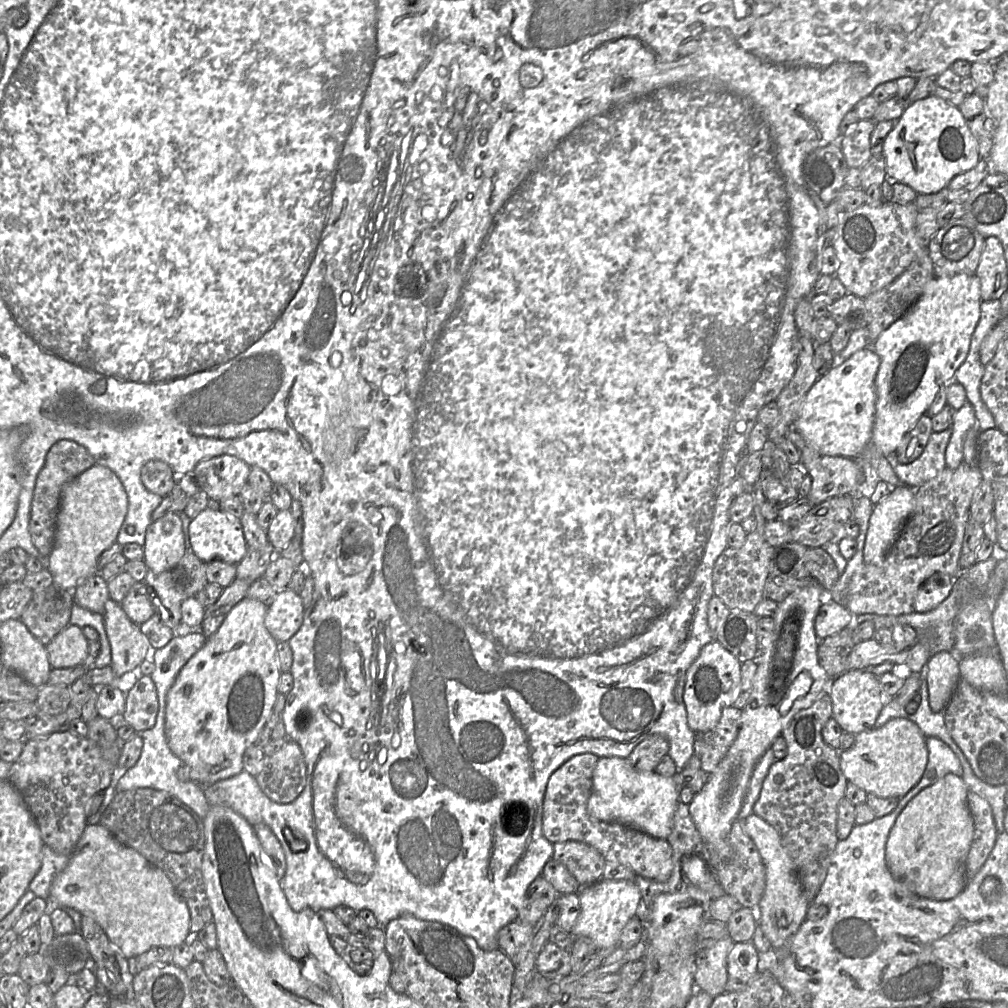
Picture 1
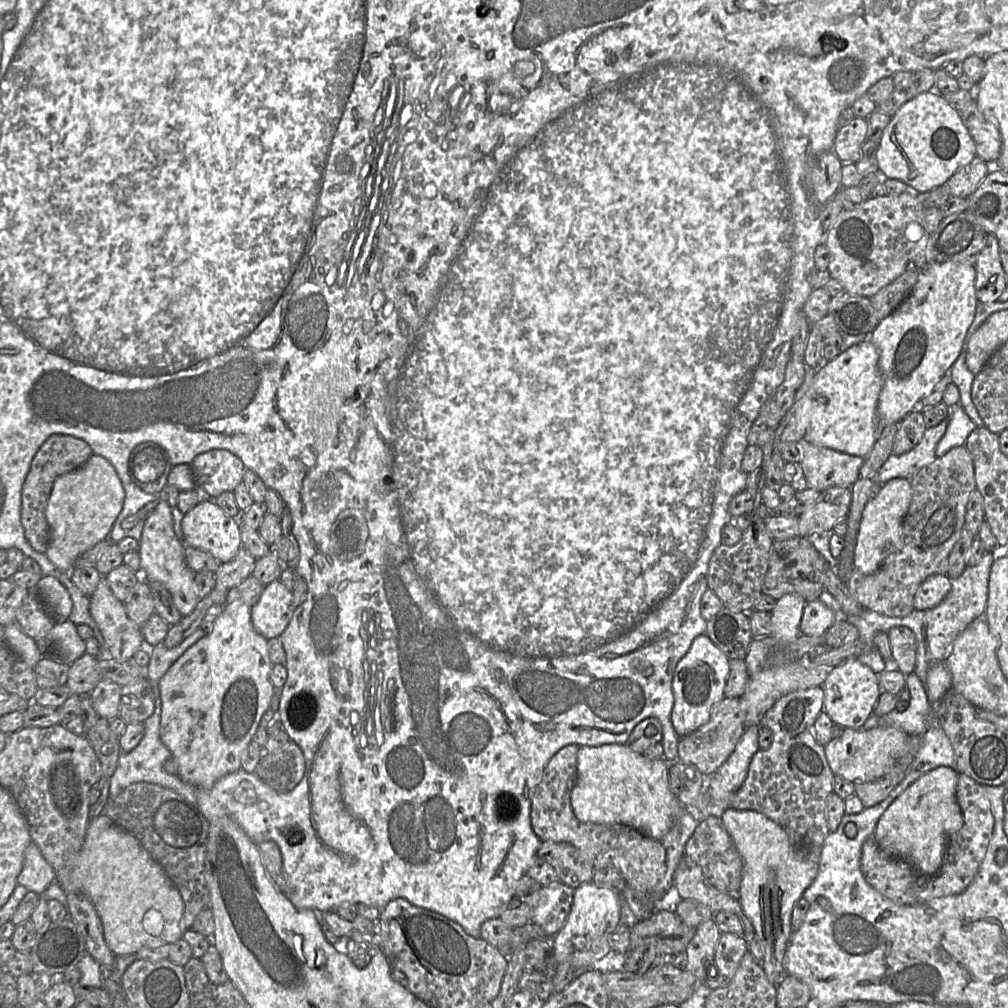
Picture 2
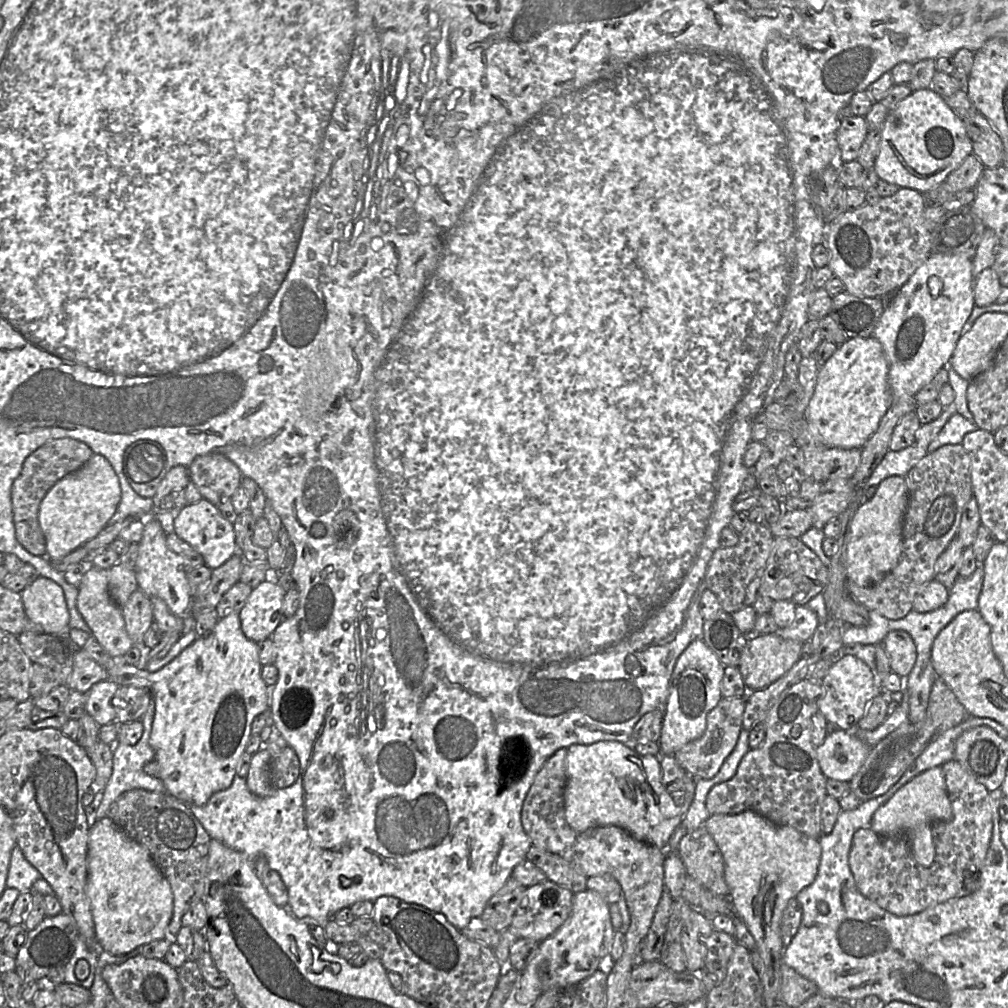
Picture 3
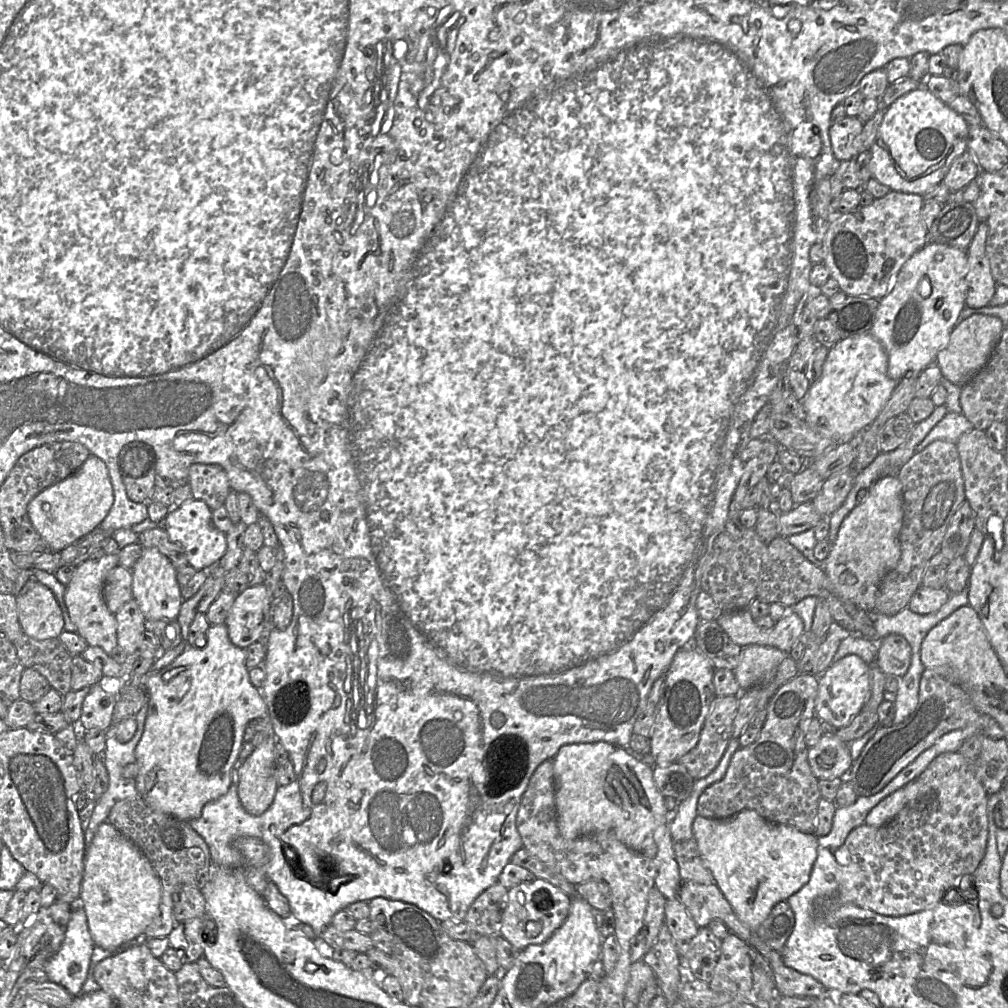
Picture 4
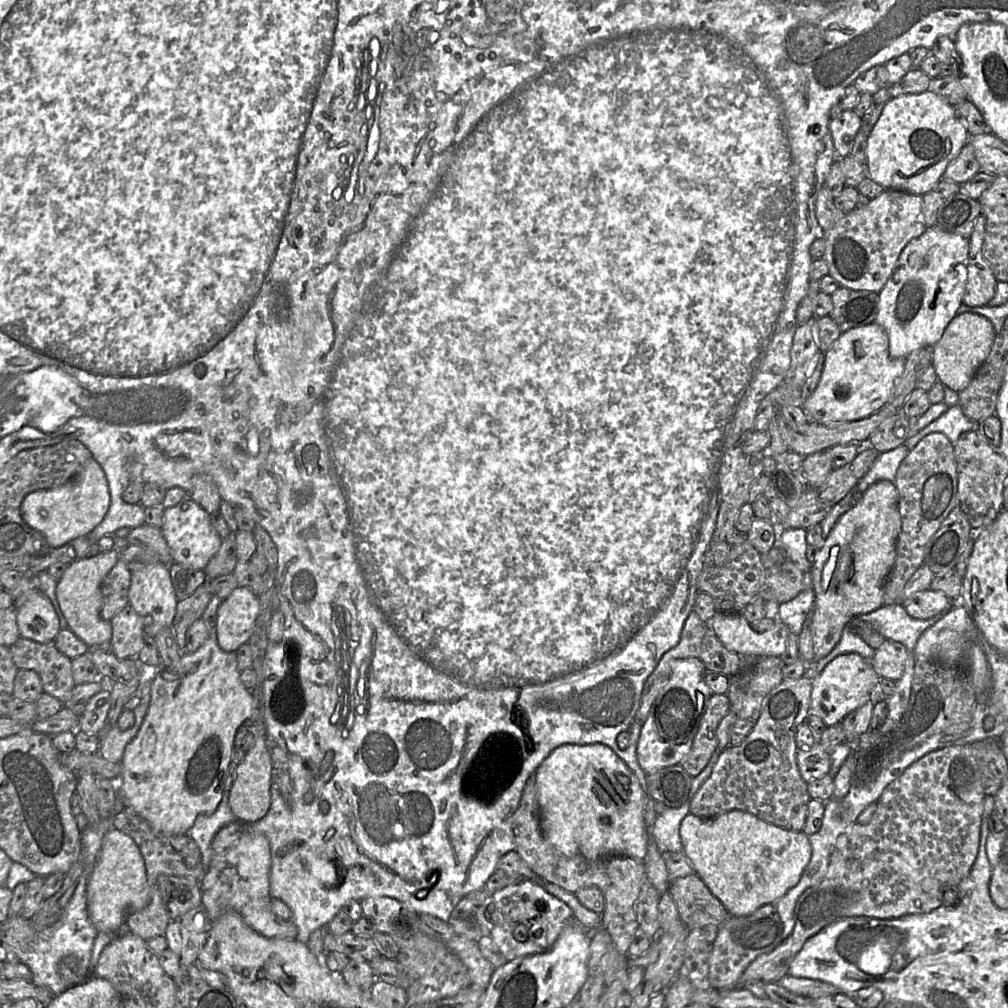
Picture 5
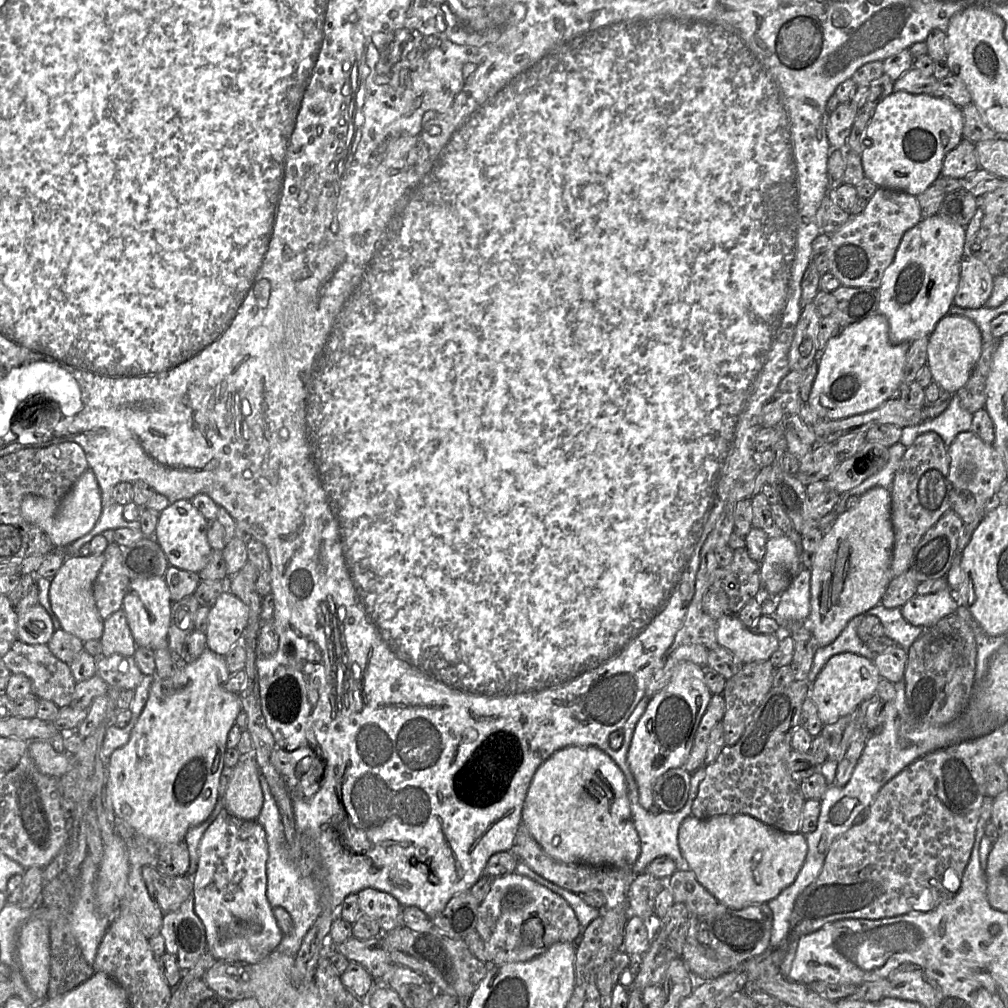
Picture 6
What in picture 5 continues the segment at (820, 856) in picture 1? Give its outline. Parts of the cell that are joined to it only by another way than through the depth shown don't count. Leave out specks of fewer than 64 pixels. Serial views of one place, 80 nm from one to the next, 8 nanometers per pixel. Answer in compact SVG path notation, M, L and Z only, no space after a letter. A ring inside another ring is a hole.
M803 676L799 679L782 680L772 689L765 697L759 719L746 739L740 745L728 746L720 753L710 777L691 802L691 814L700 818L714 818L732 810L741 810L787 830L803 830L808 803L812 798L807 790L807 782L802 778L797 765L798 748L795 736L798 726L808 717L812 688L813 681Z

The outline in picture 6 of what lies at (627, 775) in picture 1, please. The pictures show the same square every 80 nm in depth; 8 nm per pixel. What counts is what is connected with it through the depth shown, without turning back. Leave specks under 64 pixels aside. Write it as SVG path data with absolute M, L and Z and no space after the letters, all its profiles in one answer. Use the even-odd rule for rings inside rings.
M594 746L564 747L540 766L527 792L522 824L549 856L563 863L632 866L641 852L625 776Z

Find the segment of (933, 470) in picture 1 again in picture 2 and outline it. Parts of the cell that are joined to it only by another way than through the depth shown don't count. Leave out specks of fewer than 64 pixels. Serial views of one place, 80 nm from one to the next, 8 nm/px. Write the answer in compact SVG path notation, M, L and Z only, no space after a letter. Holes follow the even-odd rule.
M949 419L937 426L925 430L922 440L909 452L891 454L882 465L876 476L876 482L883 485L894 478L910 478L922 467L931 464L937 458L936 448L946 432Z

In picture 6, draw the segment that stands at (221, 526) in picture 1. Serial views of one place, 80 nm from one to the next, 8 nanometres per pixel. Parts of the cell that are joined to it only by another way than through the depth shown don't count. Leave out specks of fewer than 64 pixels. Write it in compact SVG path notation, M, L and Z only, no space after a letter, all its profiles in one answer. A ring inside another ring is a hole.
M180 499L170 503L159 513L159 520L153 535L170 566L199 573L208 563L213 549L208 538L208 520L194 507L190 500Z

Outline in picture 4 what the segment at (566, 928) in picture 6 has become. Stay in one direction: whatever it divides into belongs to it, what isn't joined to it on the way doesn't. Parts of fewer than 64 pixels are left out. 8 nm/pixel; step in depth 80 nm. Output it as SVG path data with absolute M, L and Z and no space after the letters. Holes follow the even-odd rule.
M535 879L509 889L502 912L500 937L522 951L530 945L547 941L567 919L572 898L547 881Z

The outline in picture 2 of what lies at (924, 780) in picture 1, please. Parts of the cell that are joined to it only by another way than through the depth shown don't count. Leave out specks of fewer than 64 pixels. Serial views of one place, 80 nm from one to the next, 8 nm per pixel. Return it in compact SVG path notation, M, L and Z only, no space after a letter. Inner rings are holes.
M933 725L921 737L921 745L903 780L893 789L891 797L897 798L925 773L946 766L956 770L956 757L952 744L938 725Z

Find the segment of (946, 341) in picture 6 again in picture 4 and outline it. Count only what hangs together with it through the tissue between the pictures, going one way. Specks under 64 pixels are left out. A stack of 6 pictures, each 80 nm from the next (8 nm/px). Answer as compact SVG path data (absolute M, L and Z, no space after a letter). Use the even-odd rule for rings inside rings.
M973 314L959 322L953 329L948 345L936 358L944 379L963 387L988 363L1003 331L999 317L986 314Z

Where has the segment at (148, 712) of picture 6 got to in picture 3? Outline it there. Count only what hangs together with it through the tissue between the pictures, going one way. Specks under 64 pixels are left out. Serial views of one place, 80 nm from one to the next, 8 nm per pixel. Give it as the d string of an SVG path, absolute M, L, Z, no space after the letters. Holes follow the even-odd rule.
M234 611L216 623L213 630L204 637L198 638L190 646L184 649L173 661L158 671L148 672L145 669L137 668L136 665L123 662L121 659L114 659L113 665L106 669L107 679L120 687L135 686L146 688L153 693L155 702L155 714L152 723L149 744L155 752L154 761L159 765L158 778L163 782L165 791L190 806L204 805L216 792L227 789L236 776L237 763L245 751L248 740L251 736L251 726L256 716L269 707L269 690L261 677L262 664L259 660L259 650L256 642L249 640L243 633L240 623L240 611Z

